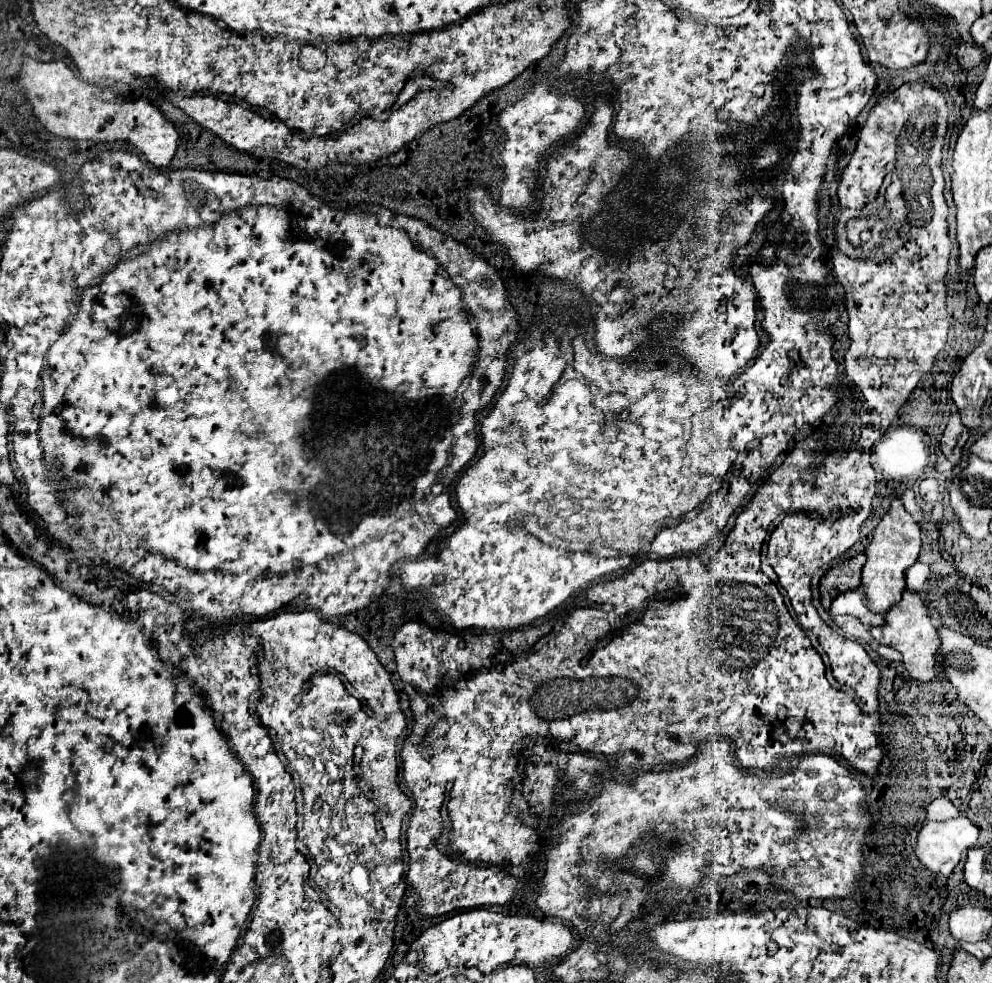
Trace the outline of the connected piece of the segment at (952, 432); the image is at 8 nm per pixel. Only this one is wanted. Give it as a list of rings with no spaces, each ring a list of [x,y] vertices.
[[[951,415],[945,431],[943,431],[943,437],[941,437],[941,451],[943,455],[951,461],[953,467],[957,467],[961,463],[961,455],[963,455],[963,447],[969,439],[969,429],[961,425],[961,419],[959,415]]]

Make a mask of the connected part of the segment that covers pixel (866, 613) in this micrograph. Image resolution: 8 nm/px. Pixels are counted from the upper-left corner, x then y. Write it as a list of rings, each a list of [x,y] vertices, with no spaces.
[[[847,591],[847,593],[841,593],[829,607],[829,615],[831,617],[837,617],[837,615],[853,615],[857,617],[863,625],[867,627],[879,627],[885,623],[885,617],[883,615],[875,615],[873,611],[867,609],[861,593],[857,591]]]

